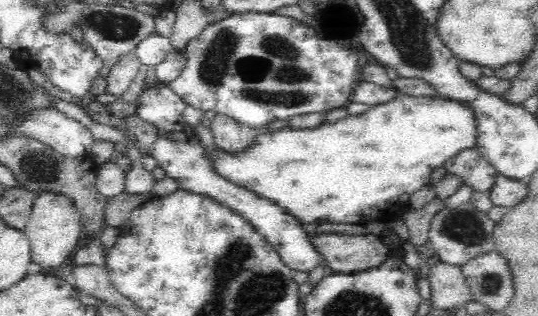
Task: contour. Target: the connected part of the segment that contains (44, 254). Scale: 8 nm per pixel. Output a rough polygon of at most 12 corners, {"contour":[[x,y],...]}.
{"contour":[[36,195],[24,228],[34,269],[61,266],[83,217],[66,195]]}

